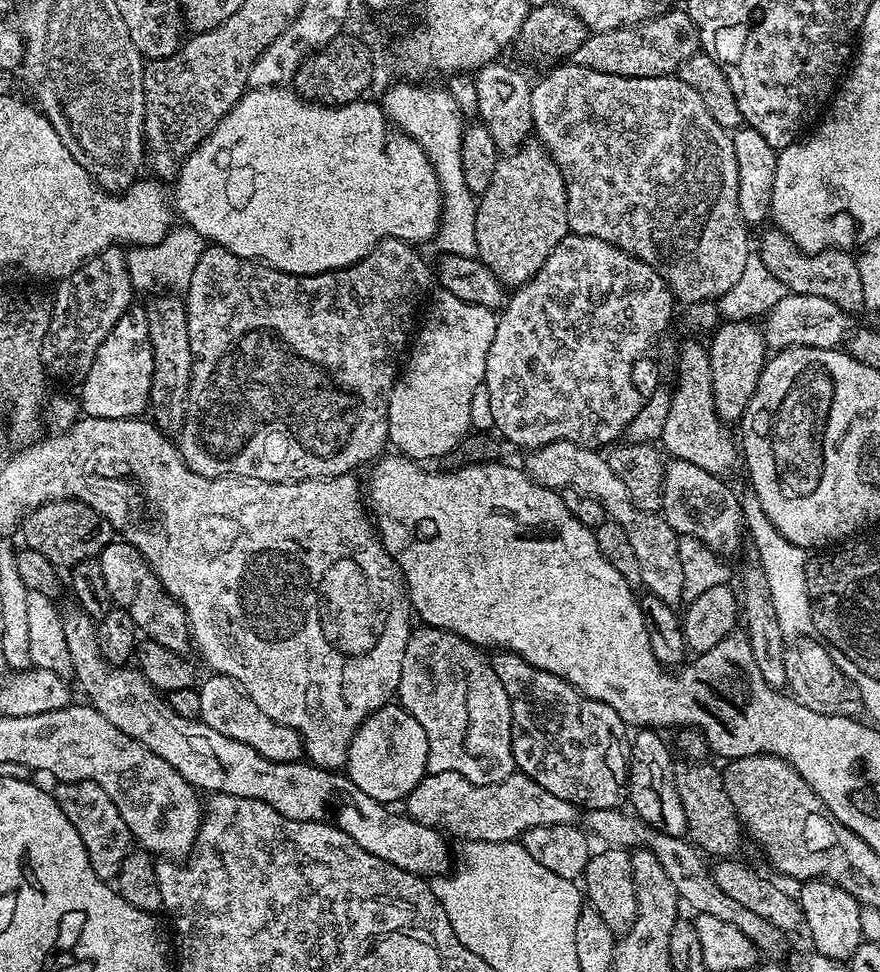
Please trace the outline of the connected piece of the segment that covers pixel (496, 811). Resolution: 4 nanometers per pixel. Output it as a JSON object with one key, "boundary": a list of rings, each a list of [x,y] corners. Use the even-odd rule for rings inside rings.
{"boundary":[[[449,772],[425,774],[408,795],[406,807],[406,815],[422,826],[438,828],[449,837],[461,836],[464,842],[481,840],[487,844],[519,841],[534,826],[575,825],[578,820],[577,805],[550,794],[523,774],[507,776],[501,784],[475,784]]]}

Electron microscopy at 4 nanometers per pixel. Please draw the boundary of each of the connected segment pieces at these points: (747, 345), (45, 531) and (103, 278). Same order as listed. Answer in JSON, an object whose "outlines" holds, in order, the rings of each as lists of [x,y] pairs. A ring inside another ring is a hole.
{"outlines":[[[[732,320],[729,324],[721,323],[711,333],[712,345],[707,345],[710,374],[712,375],[712,394],[716,412],[725,425],[732,426],[744,417],[750,398],[758,386],[760,371],[766,363],[766,345],[764,333],[759,323],[751,324],[748,320]]],[[[51,500],[38,506],[24,517],[23,532],[23,547],[38,550],[60,570],[71,570],[78,562],[99,557],[100,551],[114,539],[112,523],[81,500]]],[[[119,247],[107,248],[96,256],[92,256],[74,274],[70,274],[65,280],[55,285],[56,296],[51,297],[52,317],[50,318],[50,330],[42,342],[42,362],[45,373],[53,381],[61,380],[64,384],[83,385],[86,374],[90,374],[90,366],[94,366],[94,358],[98,354],[98,346],[114,330],[116,323],[124,317],[129,308],[133,307],[134,289],[128,273],[128,257]]]]}

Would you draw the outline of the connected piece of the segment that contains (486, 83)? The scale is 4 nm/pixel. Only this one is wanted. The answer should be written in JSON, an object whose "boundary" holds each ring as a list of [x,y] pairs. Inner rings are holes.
{"boundary":[[[500,63],[485,64],[475,73],[476,108],[480,111],[478,120],[486,126],[486,130],[490,130],[490,138],[494,138],[497,148],[519,150],[534,132],[530,110],[532,84],[518,69]]]}

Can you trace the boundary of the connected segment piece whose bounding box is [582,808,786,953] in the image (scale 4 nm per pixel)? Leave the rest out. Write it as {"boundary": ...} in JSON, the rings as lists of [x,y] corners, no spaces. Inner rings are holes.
{"boundary":[[[593,808],[583,813],[582,824],[595,839],[597,836],[601,840],[601,845],[625,850],[645,848],[655,854],[662,870],[666,870],[666,875],[670,877],[670,882],[674,882],[676,895],[687,907],[689,904],[693,908],[693,913],[711,914],[714,918],[722,918],[722,922],[730,922],[730,926],[738,926],[738,930],[742,930],[742,934],[746,934],[746,938],[750,938],[761,953],[776,952],[783,946],[786,936],[778,930],[778,926],[770,926],[766,918],[746,910],[746,906],[734,902],[730,894],[722,894],[718,882],[714,882],[705,857],[691,840],[684,836],[662,834],[657,828],[645,824],[639,816],[625,812],[620,808]]]}

